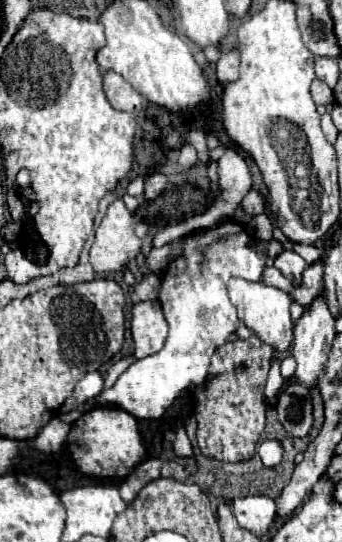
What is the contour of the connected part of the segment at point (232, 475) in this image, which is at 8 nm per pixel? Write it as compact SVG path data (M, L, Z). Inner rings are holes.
M311 388L309 394L311 394L311 402L313 402L313 426L311 426L309 434L303 436L303 438L293 438L289 432L285 432L285 428L283 428L281 422L277 420L277 406L271 406L271 404L267 404L266 406L267 423L265 432L273 432L273 438L279 438L279 440L285 444L285 456L283 456L283 462L281 462L279 466L267 468L267 466L263 466L263 462L261 462L259 456L253 456L251 460L237 463L225 463L212 458L203 458L203 454L200 452L197 445L193 446L193 449L194 458L199 466L197 474L193 476L193 482L195 482L197 486L201 486L203 492L213 494L213 496L221 496L221 498L227 496L229 500L231 500L233 496L247 496L249 490L253 490L253 492L259 490L259 494L263 494L263 496L277 498L277 496L281 494L281 490L287 486L289 478L291 478L291 472L293 472L293 468L295 468L295 462L293 462L295 456L297 456L299 452L303 452L303 450L309 446L311 434L313 434L313 438L315 438L315 436L319 434L321 426L323 426L323 400L321 400L321 394L319 394L319 388ZM211 486L213 486L213 488L215 488L215 486L227 486L227 488L221 492L221 490L211 490Z

